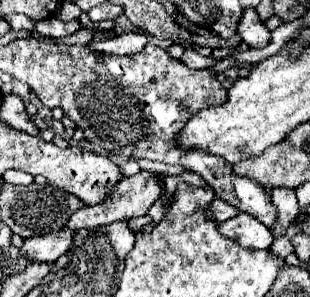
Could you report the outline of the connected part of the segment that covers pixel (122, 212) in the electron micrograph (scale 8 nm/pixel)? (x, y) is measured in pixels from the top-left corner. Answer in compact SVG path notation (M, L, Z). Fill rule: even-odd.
M141 170L139 174L127 176L127 178L121 180L119 188L115 188L117 196L113 200L107 200L107 204L81 208L79 212L75 212L69 218L67 226L75 228L75 230L79 230L79 228L95 228L95 226L105 226L105 224L111 224L111 222L117 222L117 220L125 220L125 218L131 218L131 216L145 216L149 206L163 192L163 178L165 178L165 174L155 174L151 170Z

